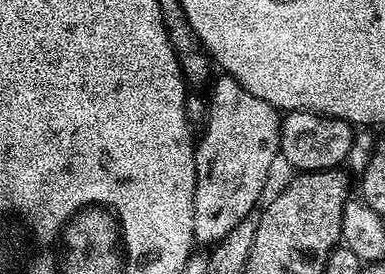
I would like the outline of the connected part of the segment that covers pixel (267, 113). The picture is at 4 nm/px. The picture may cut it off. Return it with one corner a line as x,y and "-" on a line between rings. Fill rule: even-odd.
219,75
209,85
210,109
206,129
194,145
196,186
194,187
194,239
199,245
214,246
259,207
258,199
266,179
280,156
282,116
264,98
248,94
240,82
-
258,204
258,205
257,205

